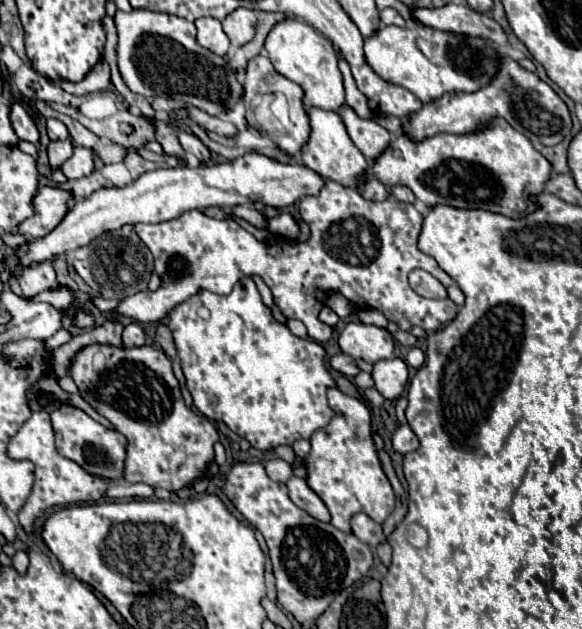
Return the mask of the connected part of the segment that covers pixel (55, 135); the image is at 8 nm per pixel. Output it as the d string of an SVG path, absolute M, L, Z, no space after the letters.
M47 120L47 134L51 140L67 140L69 132L59 120Z

